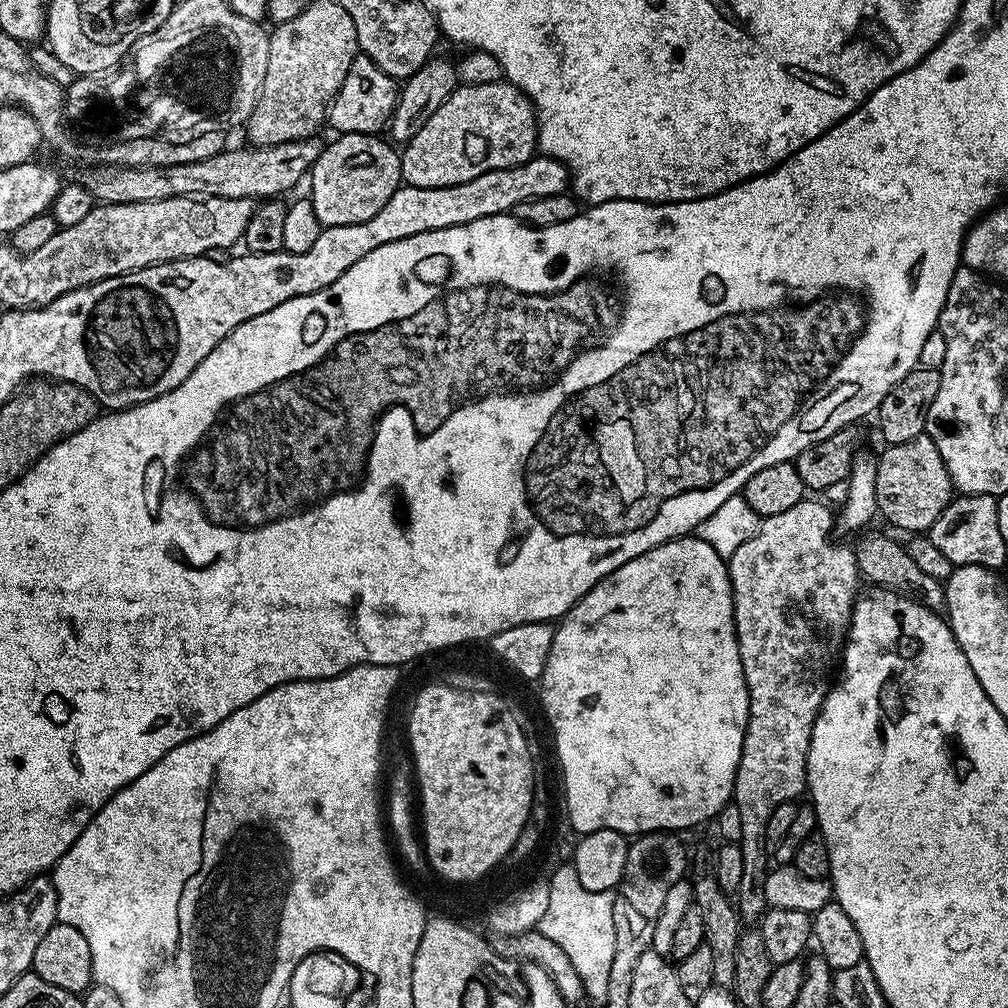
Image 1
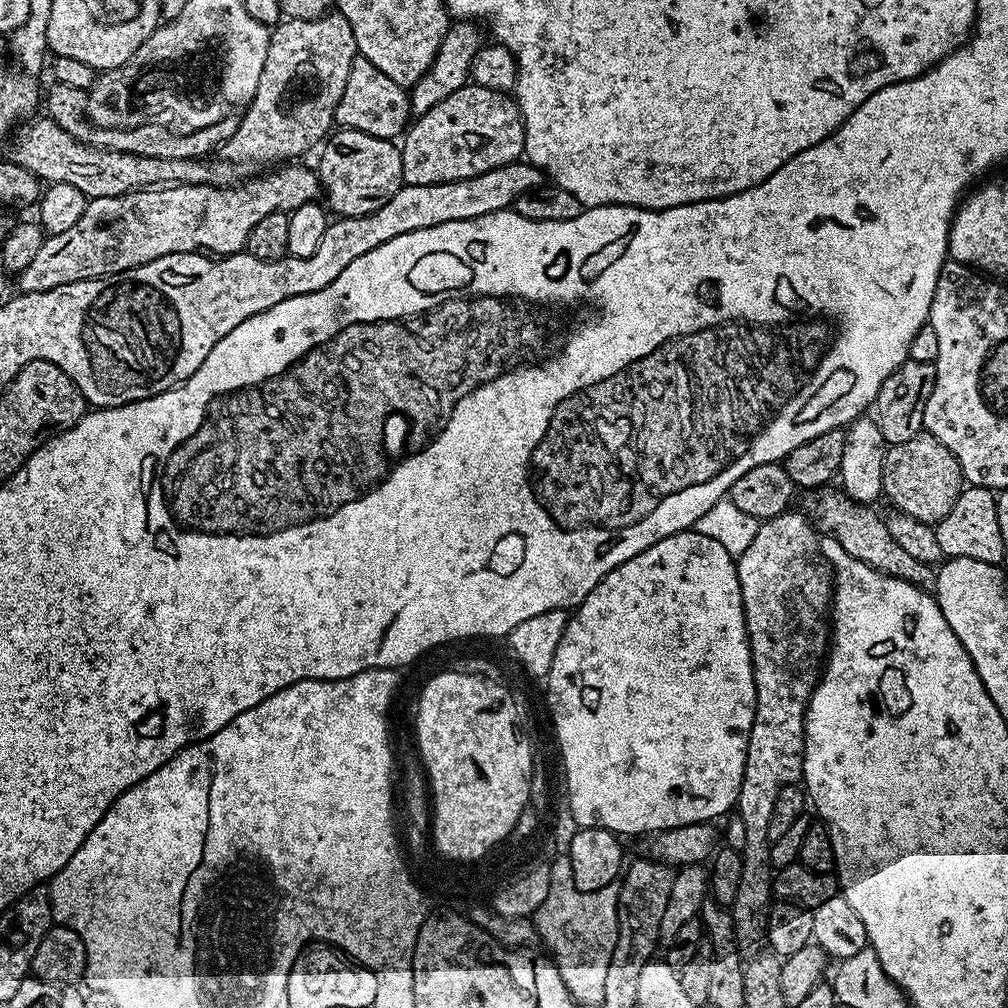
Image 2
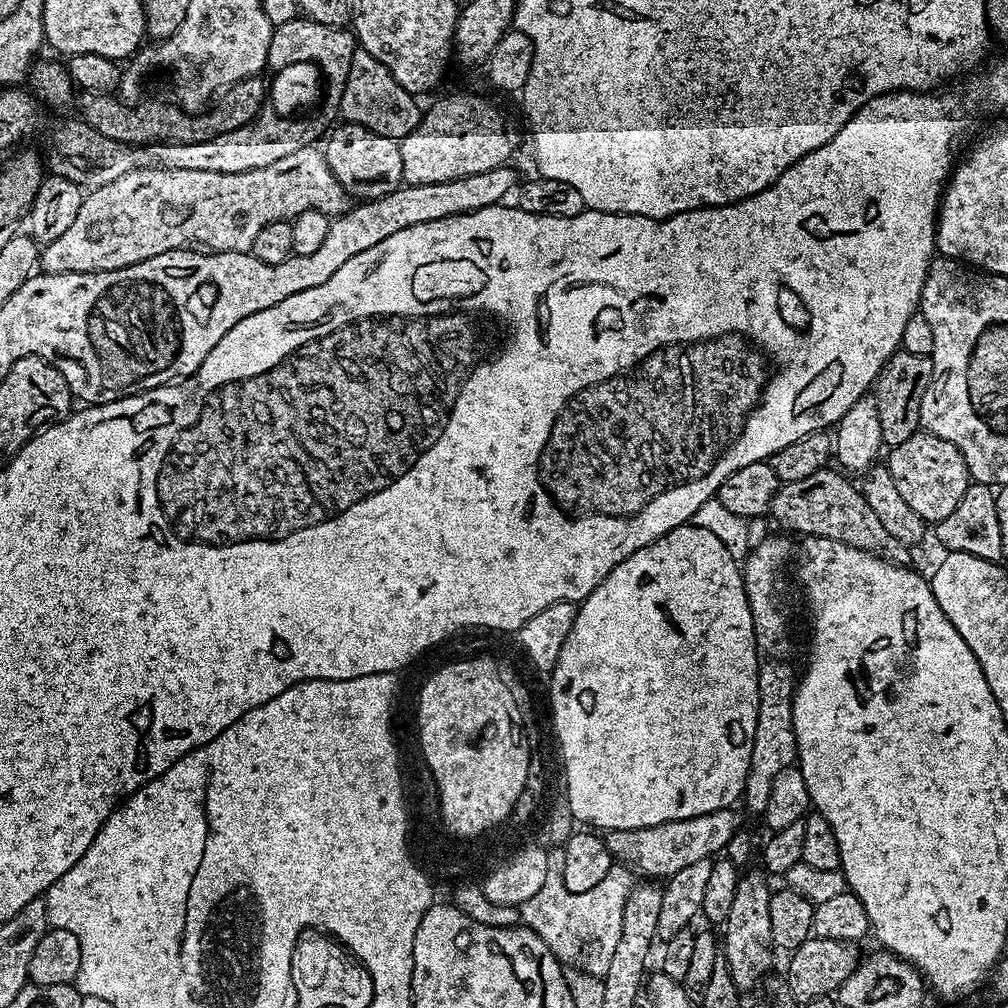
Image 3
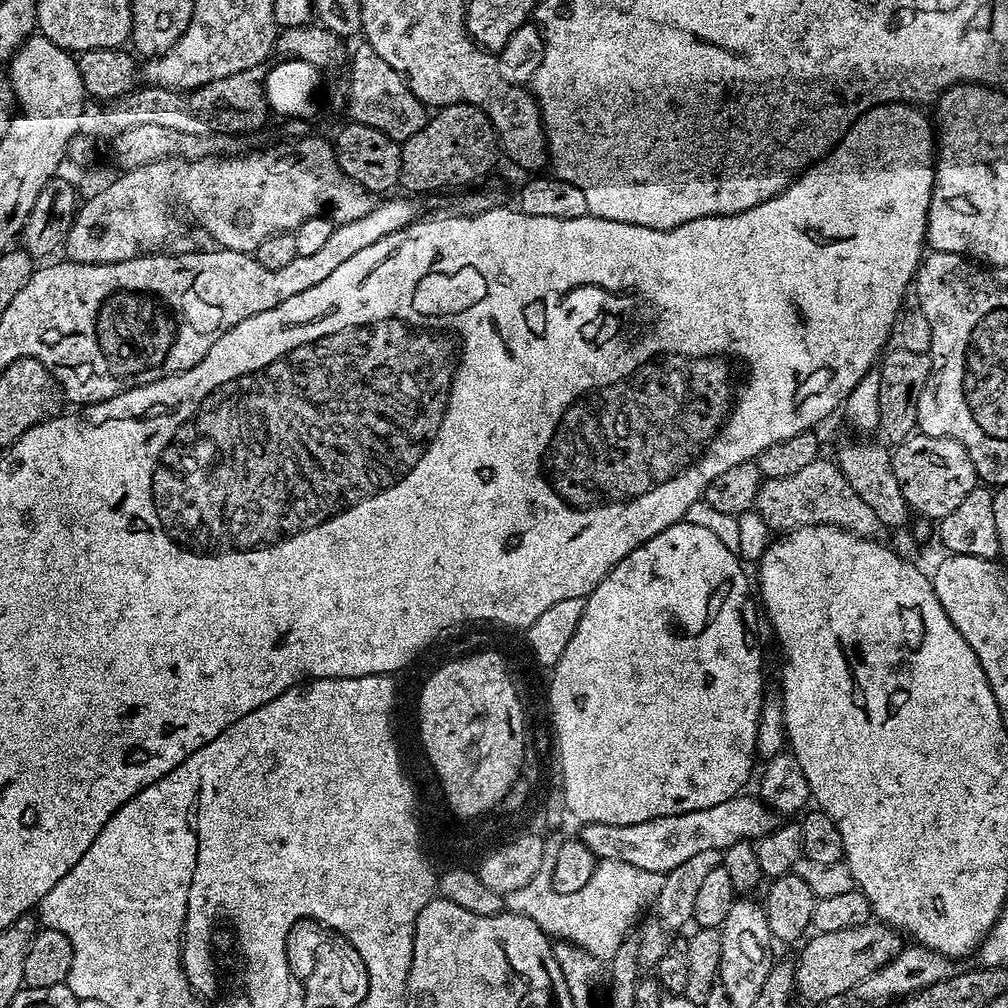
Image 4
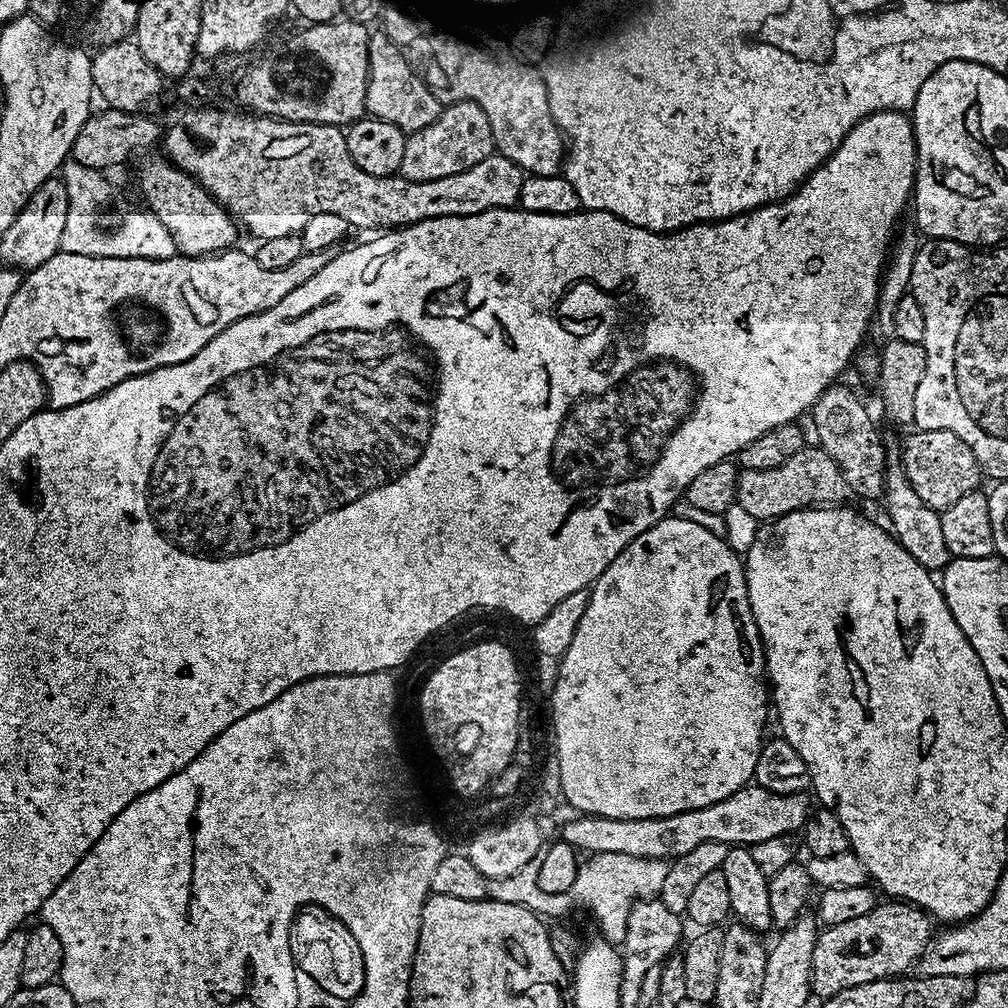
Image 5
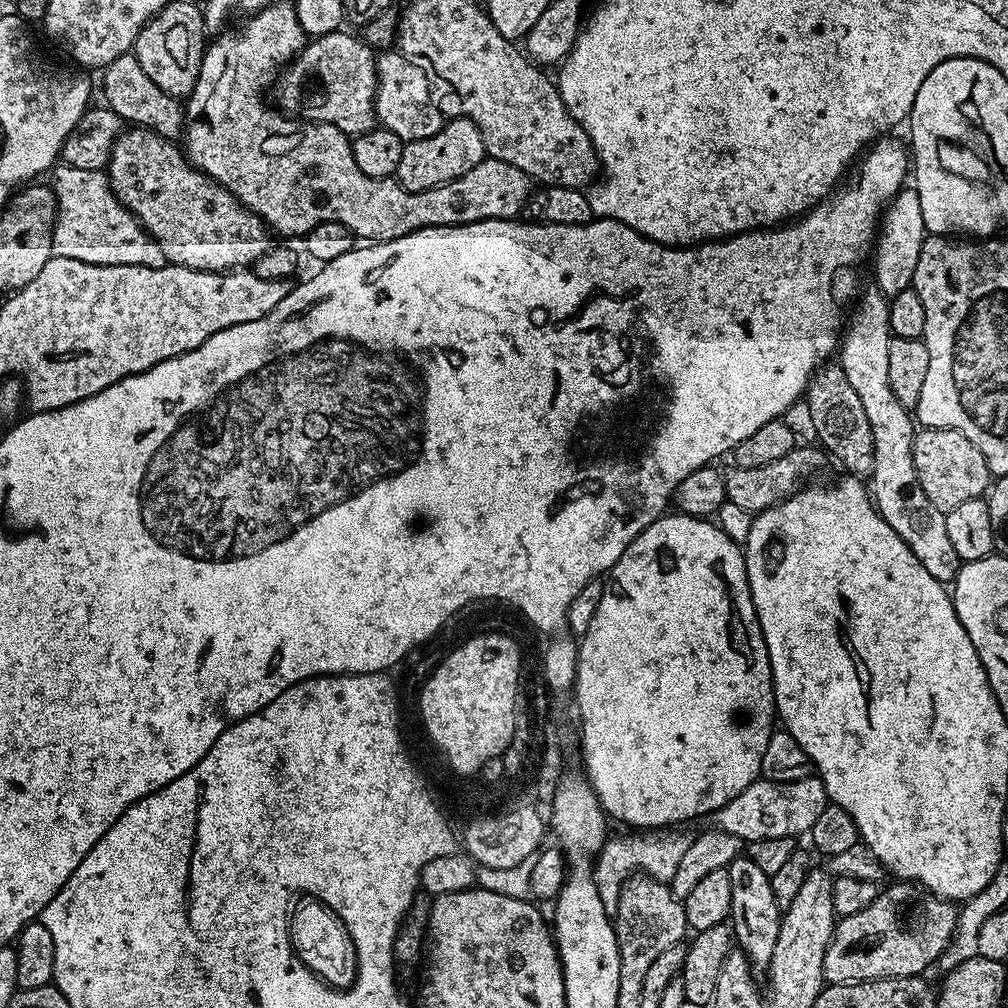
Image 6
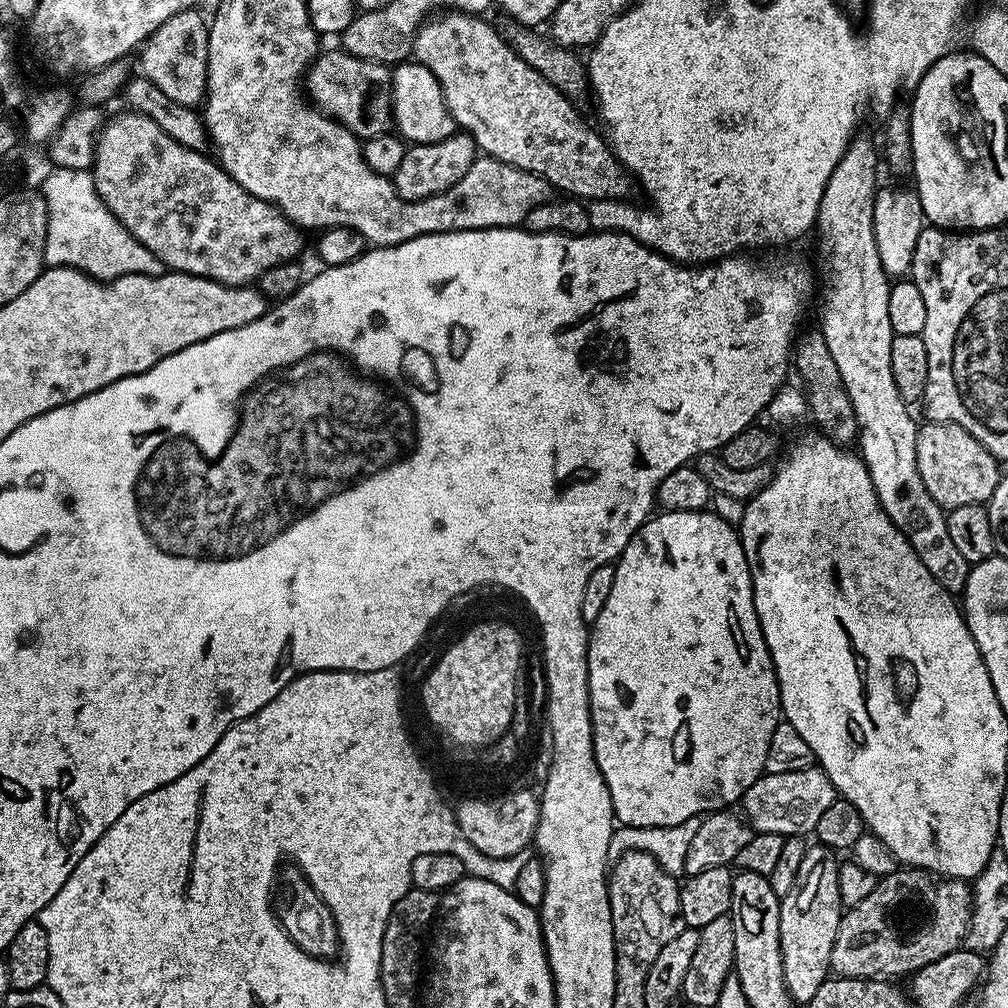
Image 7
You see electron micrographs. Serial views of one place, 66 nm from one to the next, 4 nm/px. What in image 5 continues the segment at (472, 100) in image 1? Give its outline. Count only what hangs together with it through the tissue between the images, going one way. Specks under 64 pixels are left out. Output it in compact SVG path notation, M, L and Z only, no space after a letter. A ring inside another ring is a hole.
M461 102L449 104L443 111L444 113L441 116L439 113L433 119L430 126L424 128L421 132L411 133L404 141L402 166L399 175L403 179L409 180L411 184L426 184L440 178L450 178L462 174L470 170L472 166L478 166L478 162L482 162L487 156L493 155L492 131L490 130L490 124L486 122L486 116L482 114L482 110L478 110L473 104Z

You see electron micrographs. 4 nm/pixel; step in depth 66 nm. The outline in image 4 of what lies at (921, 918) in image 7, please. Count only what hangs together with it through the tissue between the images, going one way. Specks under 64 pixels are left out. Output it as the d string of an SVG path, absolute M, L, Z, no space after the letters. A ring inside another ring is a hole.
M869 922L850 930L834 930L813 935L803 945L800 961L795 961L795 991L804 1000L820 1004L832 1000L843 992L851 993L874 970L886 966L900 953L901 933L883 922ZM813 939L813 940L812 940ZM812 940L812 941L811 941ZM809 943L809 944L808 944ZM808 944L808 945L807 945Z

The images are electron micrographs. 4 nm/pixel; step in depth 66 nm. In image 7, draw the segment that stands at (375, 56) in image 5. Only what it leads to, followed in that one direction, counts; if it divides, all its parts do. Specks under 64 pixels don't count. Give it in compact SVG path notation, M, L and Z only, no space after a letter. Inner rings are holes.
M401 62L391 69L392 118L397 133L409 145L433 144L450 138L457 131L456 119L444 101L434 74L425 64Z

